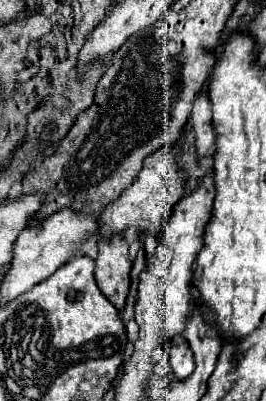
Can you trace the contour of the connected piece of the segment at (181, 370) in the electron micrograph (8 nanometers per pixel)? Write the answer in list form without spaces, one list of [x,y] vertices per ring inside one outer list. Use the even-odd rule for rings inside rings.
[[[186,341],[178,343],[170,351],[170,365],[178,379],[186,379],[194,371],[194,353]]]

